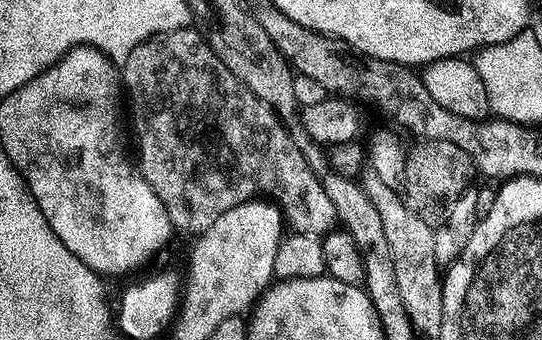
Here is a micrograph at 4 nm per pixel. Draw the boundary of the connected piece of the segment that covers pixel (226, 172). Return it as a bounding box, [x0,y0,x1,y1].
[122,26,338,237]

